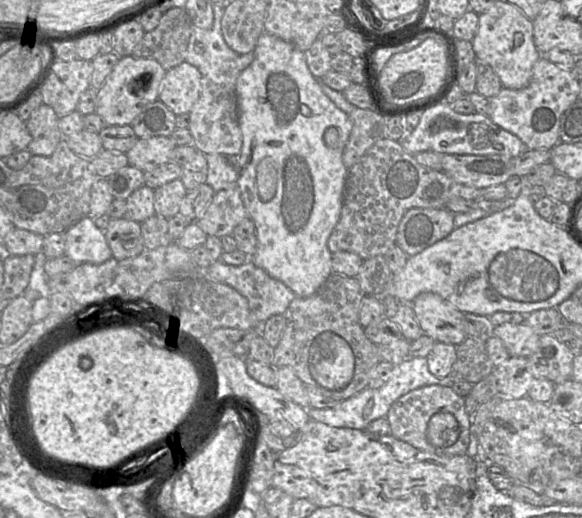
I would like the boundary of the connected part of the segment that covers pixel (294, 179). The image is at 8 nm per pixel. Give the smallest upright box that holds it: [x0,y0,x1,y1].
[235,32,352,297]

